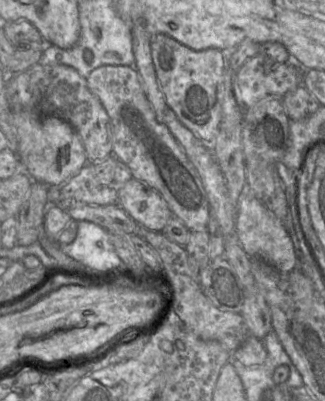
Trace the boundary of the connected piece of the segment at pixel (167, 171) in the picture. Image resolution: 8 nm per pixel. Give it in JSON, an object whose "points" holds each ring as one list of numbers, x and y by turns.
{"points":[[100,66,90,73,86,83,110,118,112,154,129,167,133,178,157,190,167,202,172,215,181,220,188,230,206,230,210,207,200,177,168,127,157,121,136,68]]}

